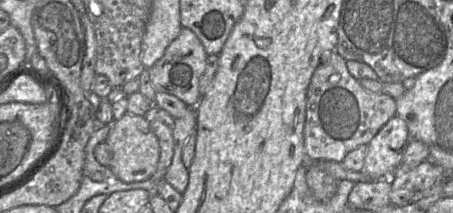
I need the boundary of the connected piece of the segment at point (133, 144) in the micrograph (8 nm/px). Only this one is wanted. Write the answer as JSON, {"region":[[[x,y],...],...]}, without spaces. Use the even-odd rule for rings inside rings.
{"region":[[[126,112],[111,123],[104,142],[109,146],[112,155],[109,168],[119,180],[125,183],[140,182],[150,179],[155,173],[160,157],[159,141],[145,116]]]}

